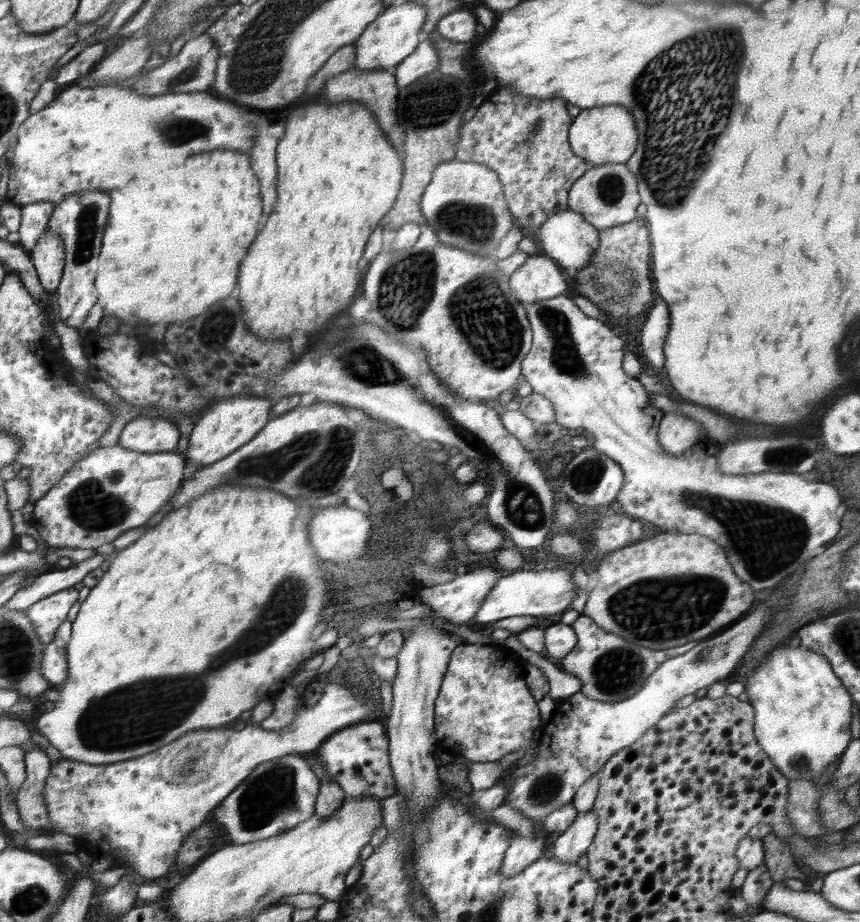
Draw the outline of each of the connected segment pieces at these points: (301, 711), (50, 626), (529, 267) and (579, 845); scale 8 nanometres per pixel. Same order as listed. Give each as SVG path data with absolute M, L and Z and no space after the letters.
M328 684L316 706L310 708L298 700L293 722L282 730L272 731L250 724L244 730L204 730L182 736L176 744L188 740L192 744L184 746L222 746L210 776L192 786L174 786L158 778L160 760L176 744L166 744L164 748L120 764L93 765L62 758L51 766L41 792L48 807L52 834L60 832L74 836L80 849L91 852L94 861L103 857L114 860L116 865L125 862L127 866L134 865L135 872L143 879L158 878L176 863L176 856L187 836L210 819L211 812L259 764L284 755L316 750L332 735L368 720L366 716L373 713L376 706L366 695L363 693L357 697L342 684Z
M70 588L51 594L24 610L44 645L54 640L76 600L78 591Z
M530 256L509 283L525 305L569 292L567 273L548 256Z
M594 808L584 813L577 813L576 820L572 823L572 826L560 834L556 839L553 847L553 858L567 862L568 864L576 864L580 856L587 854L587 851L590 850L590 846L594 842L595 835L599 830L598 815L599 814L594 813Z

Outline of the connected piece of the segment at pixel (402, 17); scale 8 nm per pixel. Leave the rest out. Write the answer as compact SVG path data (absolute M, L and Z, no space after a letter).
M404 2L400 6L389 6L355 40L356 54L353 68L358 70L391 70L415 51L423 36L421 30L428 18L428 8L424 4Z

